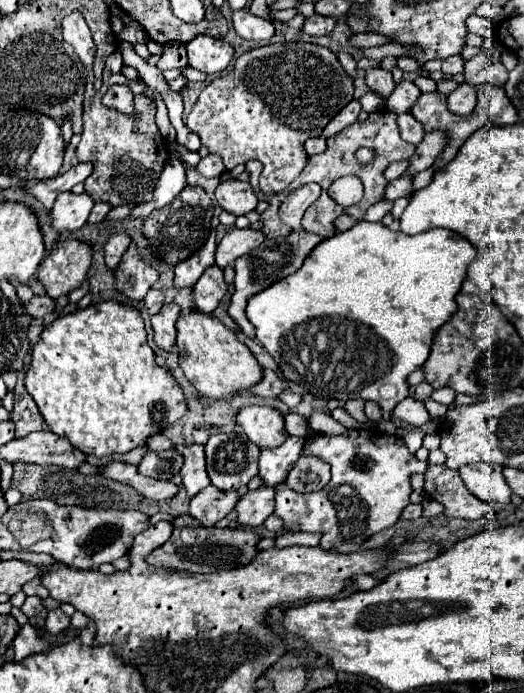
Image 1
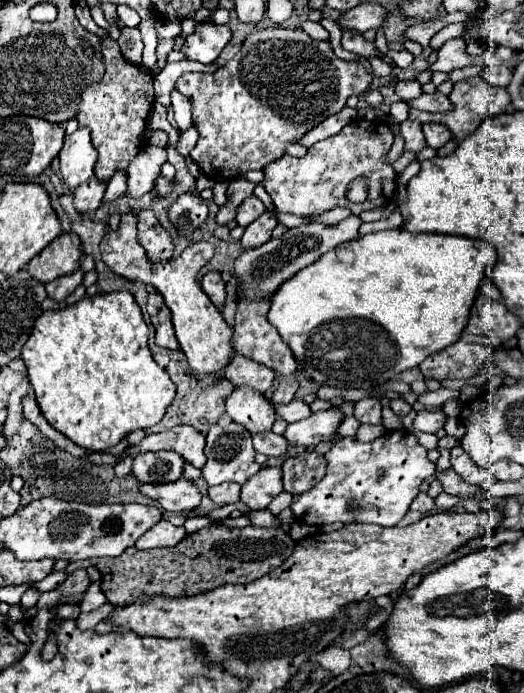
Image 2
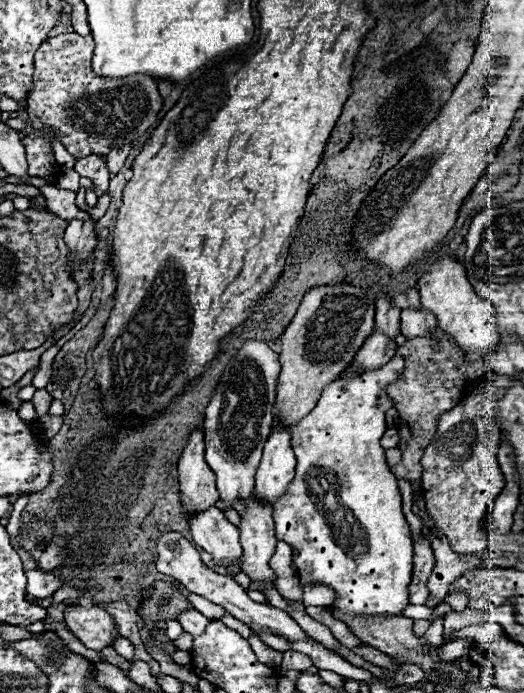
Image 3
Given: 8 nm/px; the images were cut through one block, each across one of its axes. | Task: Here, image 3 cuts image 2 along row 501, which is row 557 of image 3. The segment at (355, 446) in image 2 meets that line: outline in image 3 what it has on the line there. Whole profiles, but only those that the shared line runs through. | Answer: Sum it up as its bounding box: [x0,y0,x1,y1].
[274,358,414,616]

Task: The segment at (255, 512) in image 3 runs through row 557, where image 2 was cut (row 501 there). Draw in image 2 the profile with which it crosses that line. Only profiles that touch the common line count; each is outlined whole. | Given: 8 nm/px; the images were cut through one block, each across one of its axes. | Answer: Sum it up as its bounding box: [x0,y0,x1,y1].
[240,466,282,510]

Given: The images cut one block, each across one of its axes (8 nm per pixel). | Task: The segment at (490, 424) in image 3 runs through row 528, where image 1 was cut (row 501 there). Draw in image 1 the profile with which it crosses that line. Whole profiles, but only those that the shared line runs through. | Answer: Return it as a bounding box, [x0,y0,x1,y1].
[424,464,490,520]

